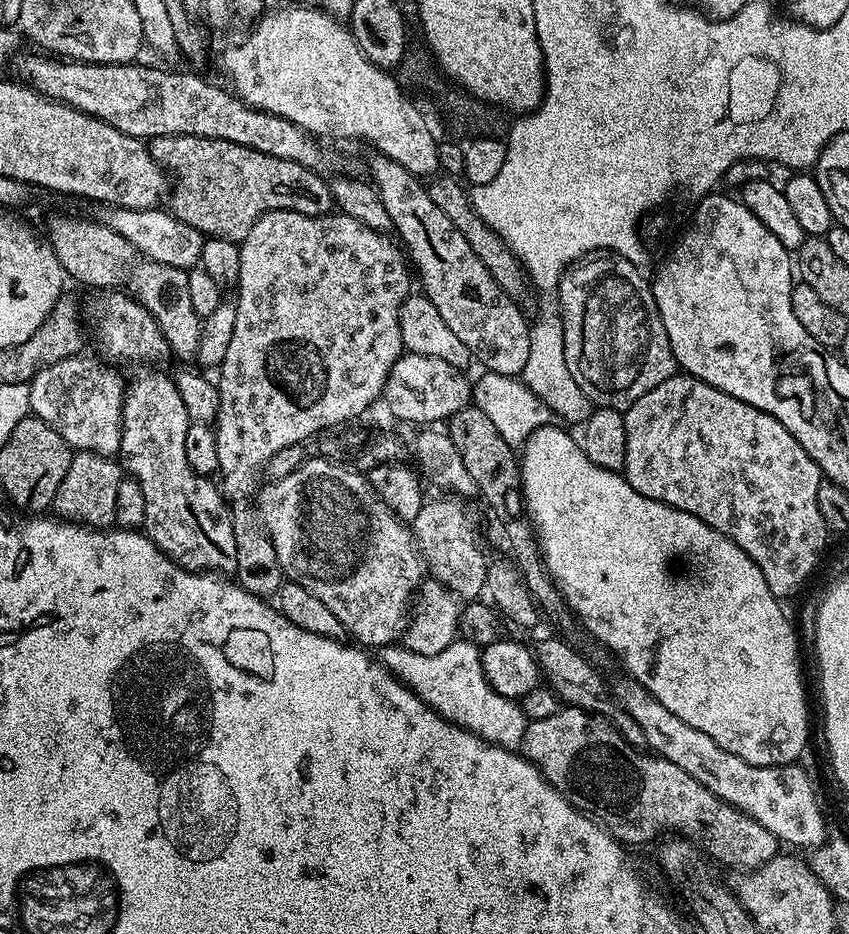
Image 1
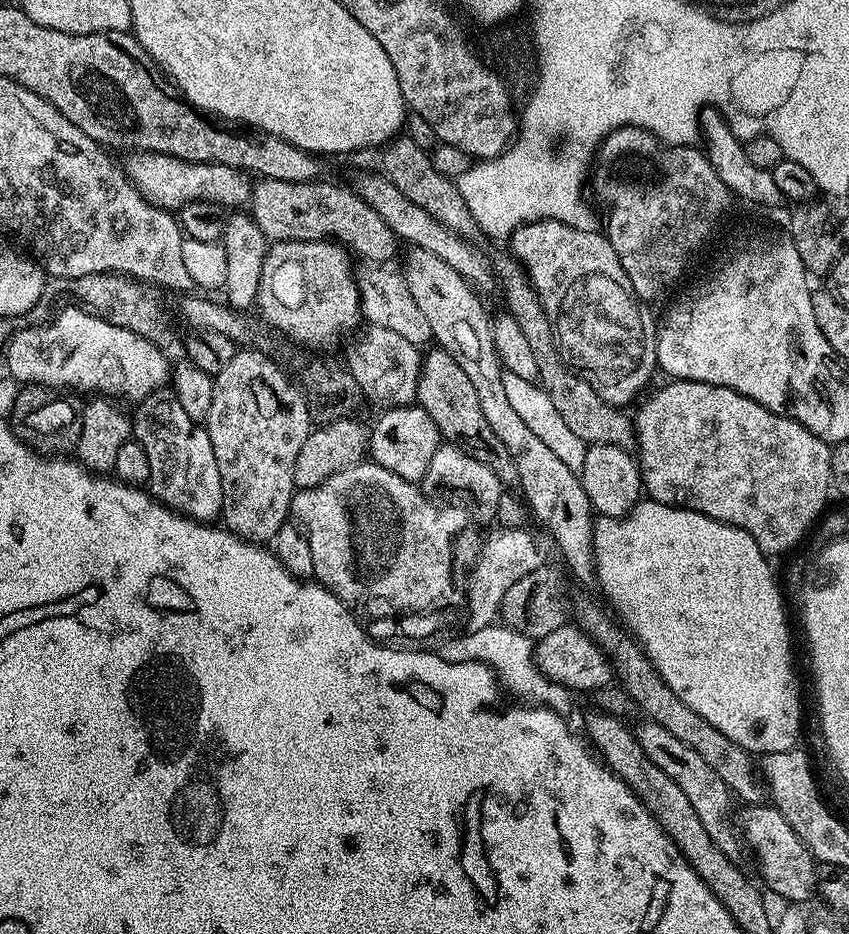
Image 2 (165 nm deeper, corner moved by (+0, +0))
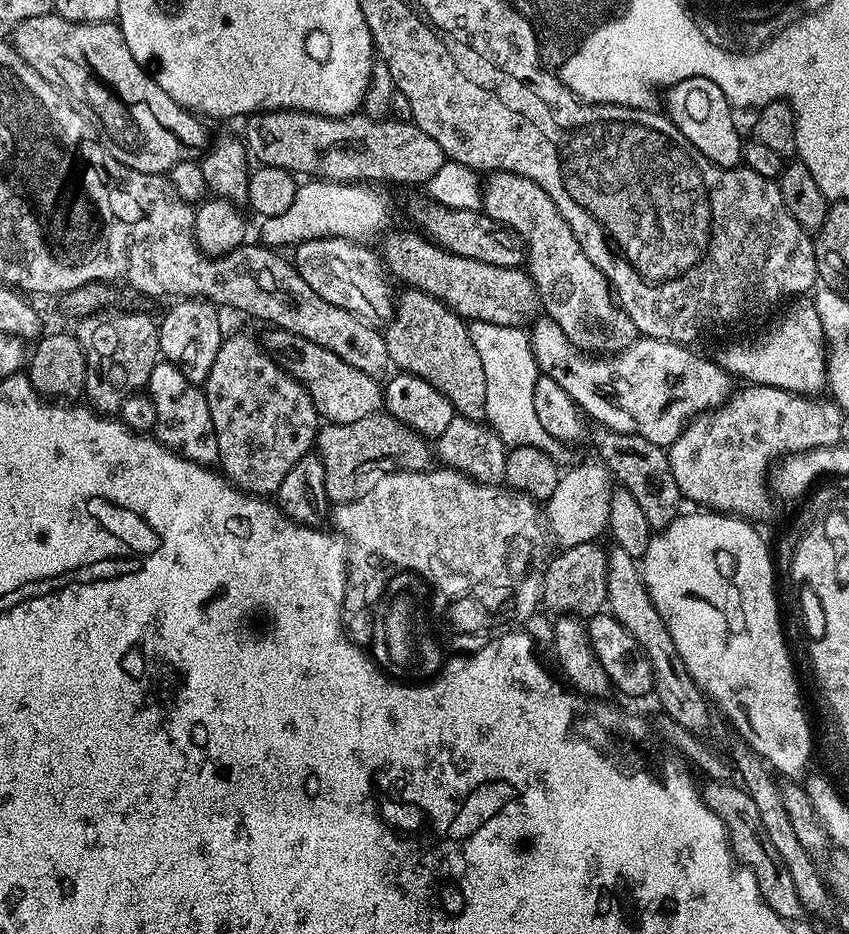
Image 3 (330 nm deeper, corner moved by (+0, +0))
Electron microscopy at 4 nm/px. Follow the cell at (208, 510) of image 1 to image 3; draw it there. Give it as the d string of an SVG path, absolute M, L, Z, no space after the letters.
M161 359L150 370L146 394L154 402L156 411L155 439L172 452L185 456L196 464L212 466L220 459L218 438L214 434L214 422L210 418L210 406L199 384L191 384L176 364Z

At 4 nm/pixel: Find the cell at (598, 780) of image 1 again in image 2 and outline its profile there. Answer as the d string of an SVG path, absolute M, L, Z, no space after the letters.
M771 803L754 804L743 809L745 812L738 816L738 828L742 833L742 840L745 845L752 847L752 852L756 855L756 864L760 867L760 876L768 883L767 891L773 892L776 896L788 900L784 902L804 902L800 900L808 900L818 888L818 861L813 856L811 850L802 842L802 838L798 838L798 834L794 834L794 826L790 826L790 822L786 822L786 818L782 818L782 814Z

